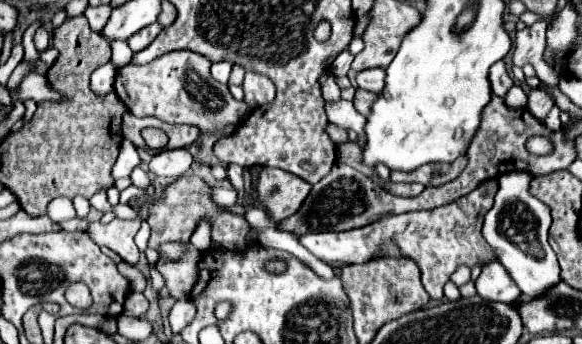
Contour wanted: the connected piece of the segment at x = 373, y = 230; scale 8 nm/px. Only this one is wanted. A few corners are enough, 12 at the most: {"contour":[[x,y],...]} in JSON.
{"contour":[[497,181],[431,211],[299,243],[321,261],[371,261],[395,239],[441,299],[465,263],[497,259],[481,235]]}

